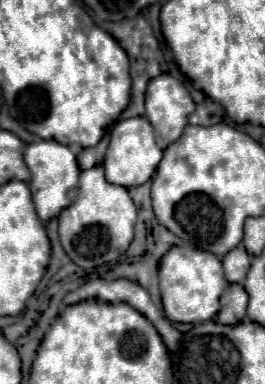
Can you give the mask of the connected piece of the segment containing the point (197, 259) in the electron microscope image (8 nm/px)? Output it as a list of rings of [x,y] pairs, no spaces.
[[[172,246],[160,260],[160,294],[168,320],[206,322],[220,310],[220,294],[228,286],[216,254],[192,246]]]

